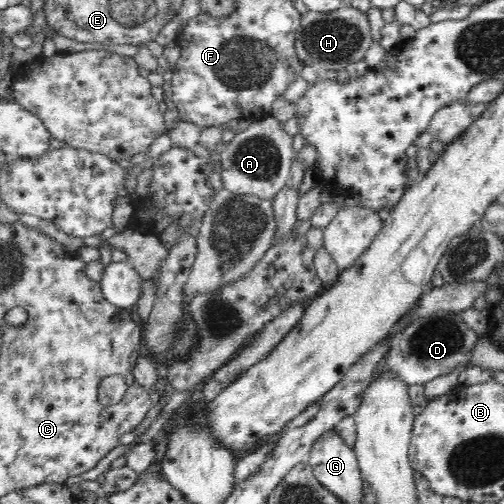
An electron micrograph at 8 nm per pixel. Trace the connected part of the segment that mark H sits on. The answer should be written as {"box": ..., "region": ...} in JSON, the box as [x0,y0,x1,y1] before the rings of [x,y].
{"box":[295,7,373,70],"region":[[[351,7],[324,13],[309,11],[301,16],[301,26],[295,32],[295,51],[302,63],[324,70],[344,70],[350,62],[364,59],[373,43],[368,16]]]}

